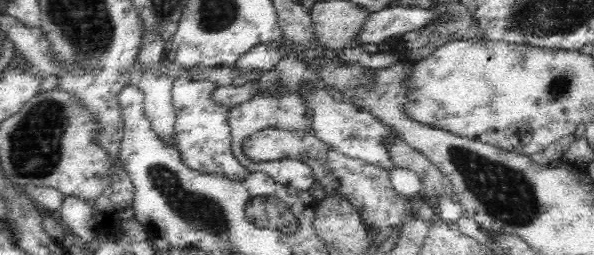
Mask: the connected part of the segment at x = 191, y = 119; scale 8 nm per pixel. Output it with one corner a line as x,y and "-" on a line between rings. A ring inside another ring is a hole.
181,74
172,81
172,105
176,110
174,145
180,151
182,163
187,168
206,175
223,175
231,182
241,182
251,174
237,162
233,152
231,152
231,146
229,146
231,145
231,134
229,134
229,124
227,123
229,109
211,100
211,91
215,89
215,83
211,82
211,79
193,79
191,74

